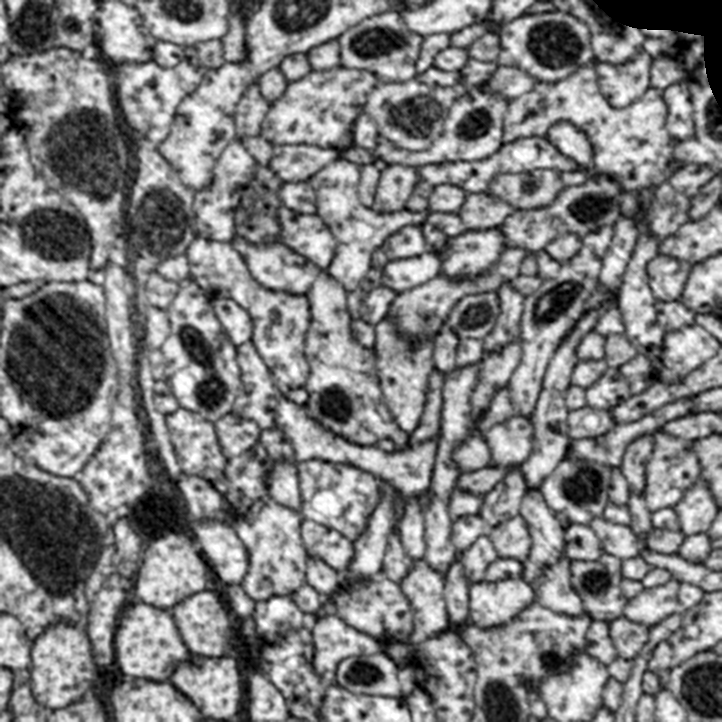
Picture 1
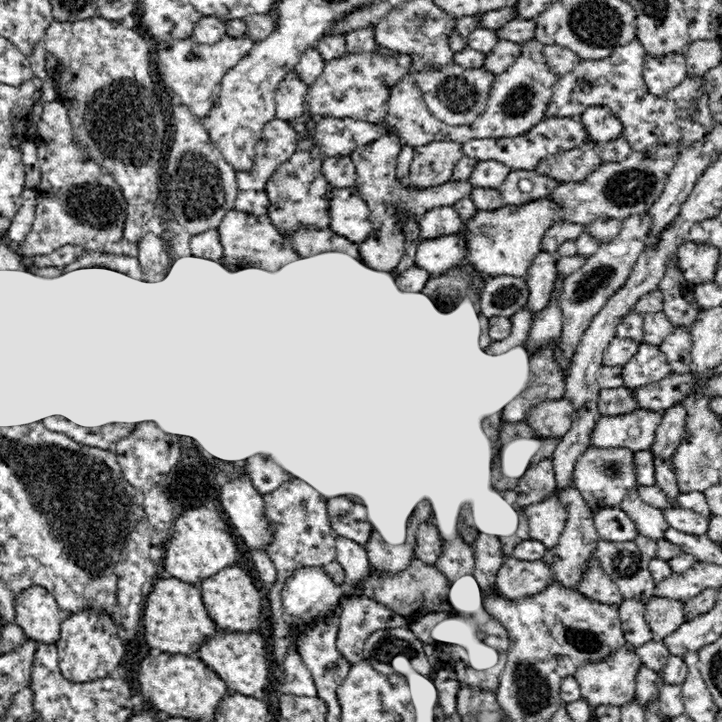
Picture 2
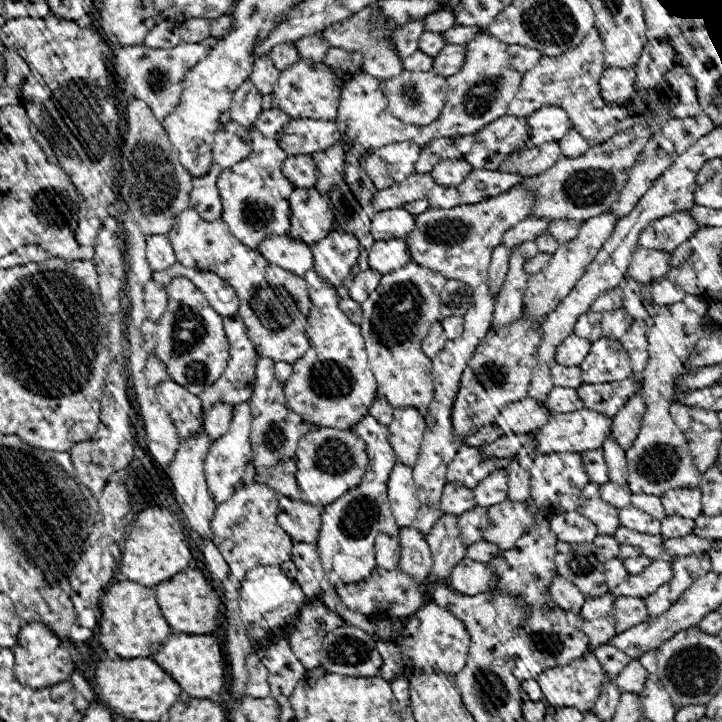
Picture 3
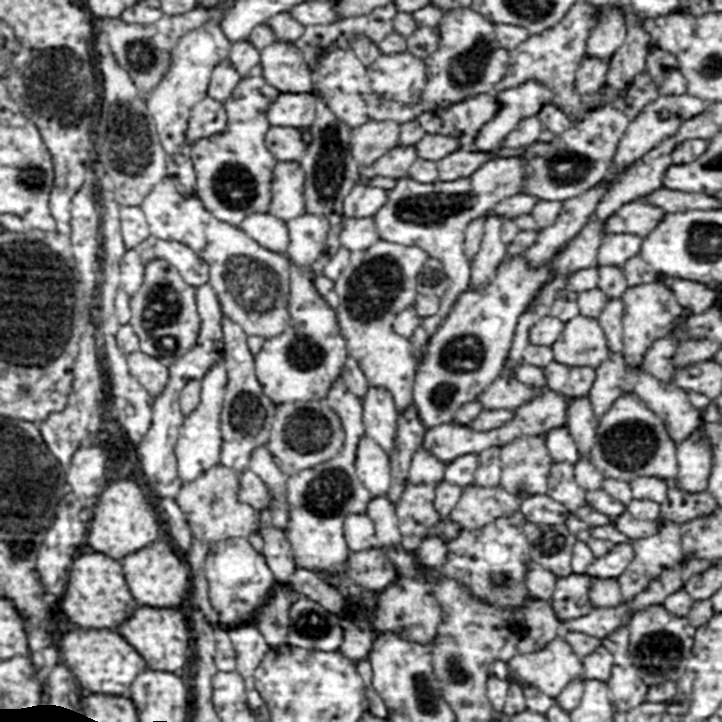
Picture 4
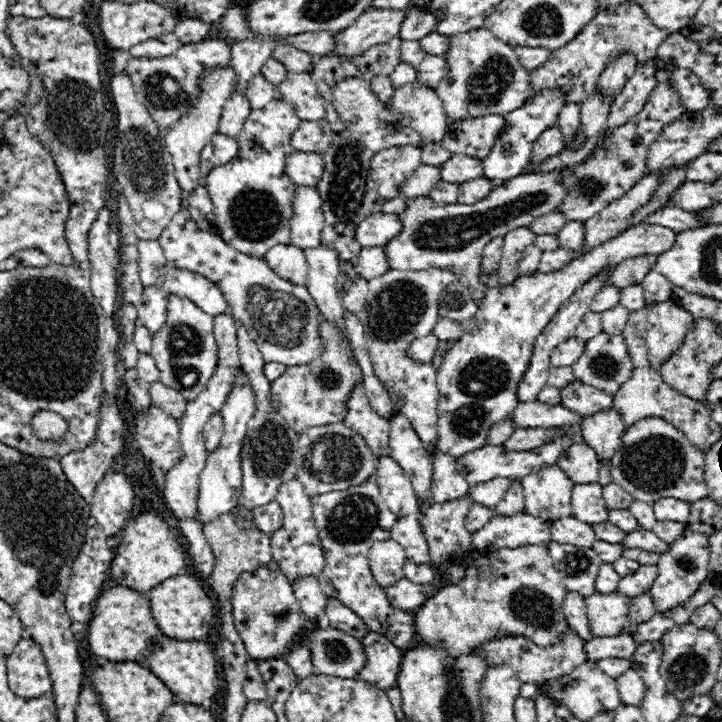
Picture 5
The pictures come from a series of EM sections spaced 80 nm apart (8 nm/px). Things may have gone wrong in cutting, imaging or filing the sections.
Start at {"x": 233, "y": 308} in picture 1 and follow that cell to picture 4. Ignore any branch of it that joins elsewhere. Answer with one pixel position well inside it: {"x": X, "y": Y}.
{"x": 195, "y": 271}

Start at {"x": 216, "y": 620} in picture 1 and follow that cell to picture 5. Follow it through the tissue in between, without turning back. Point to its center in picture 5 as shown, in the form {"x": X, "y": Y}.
{"x": 182, "y": 609}

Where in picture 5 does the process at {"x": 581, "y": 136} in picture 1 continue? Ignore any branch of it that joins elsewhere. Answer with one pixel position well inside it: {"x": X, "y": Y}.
{"x": 512, "y": 151}

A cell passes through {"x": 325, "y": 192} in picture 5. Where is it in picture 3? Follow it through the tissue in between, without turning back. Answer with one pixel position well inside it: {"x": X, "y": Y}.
{"x": 351, "y": 201}

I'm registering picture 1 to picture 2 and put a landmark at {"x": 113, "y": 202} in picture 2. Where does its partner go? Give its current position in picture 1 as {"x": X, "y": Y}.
{"x": 74, "y": 232}

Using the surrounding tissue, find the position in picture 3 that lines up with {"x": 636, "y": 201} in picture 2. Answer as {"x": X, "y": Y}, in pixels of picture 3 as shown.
{"x": 595, "y": 200}

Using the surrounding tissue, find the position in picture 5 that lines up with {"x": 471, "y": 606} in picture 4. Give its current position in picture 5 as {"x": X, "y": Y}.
{"x": 502, "y": 628}

